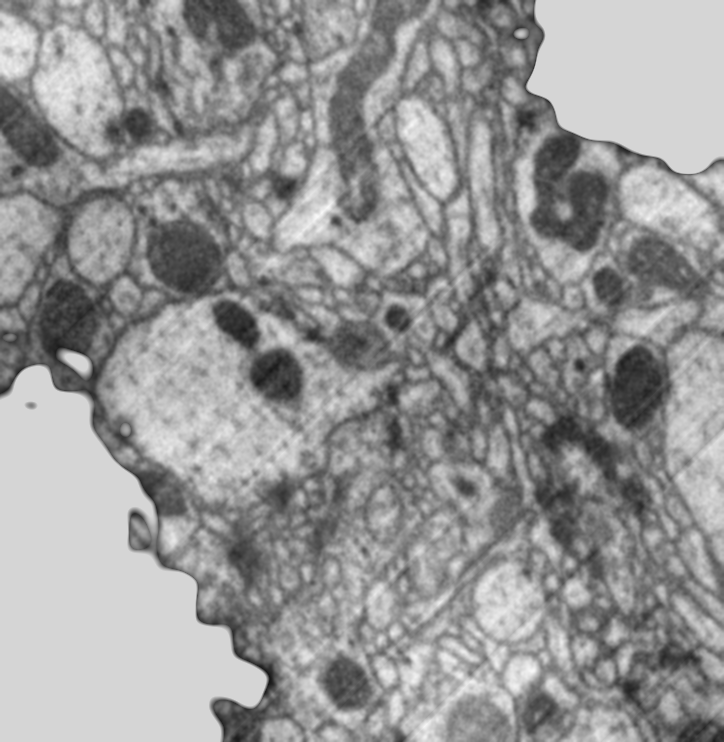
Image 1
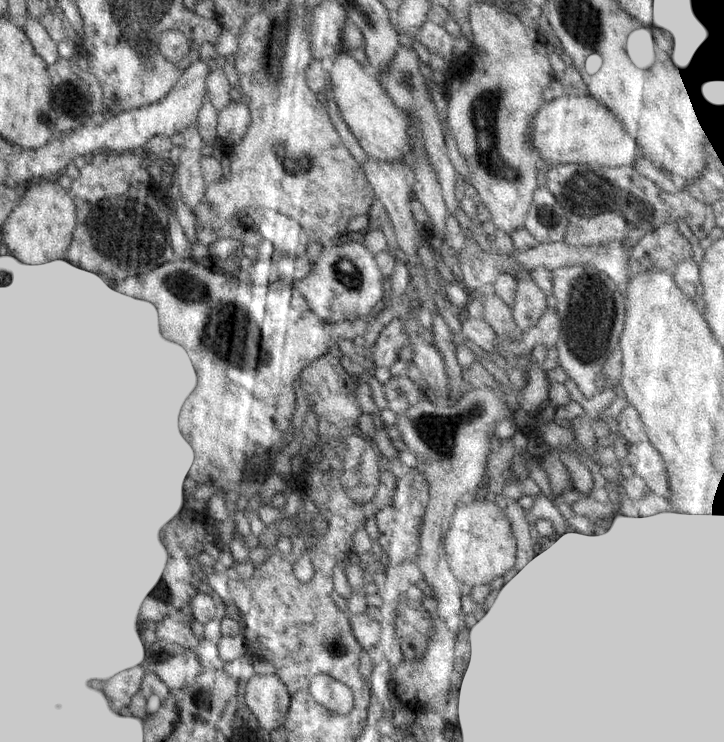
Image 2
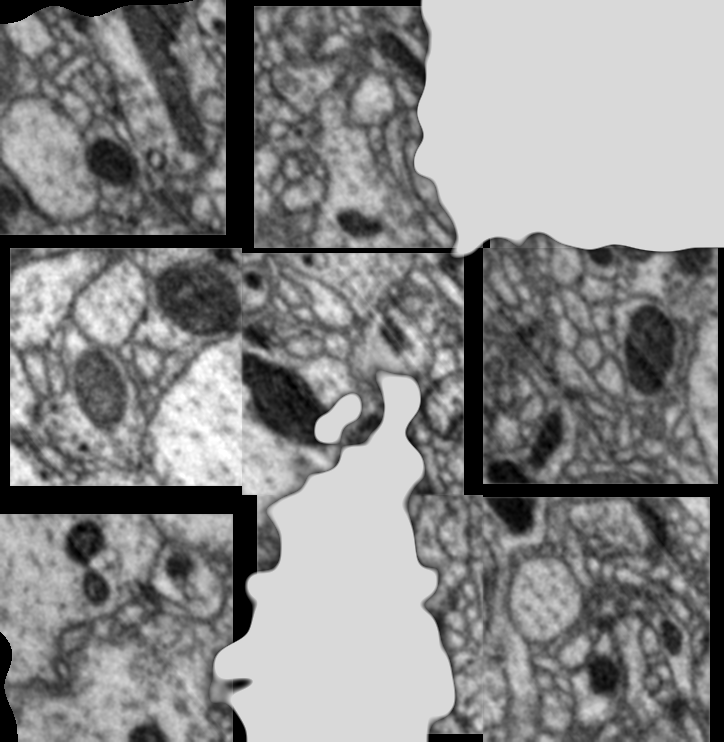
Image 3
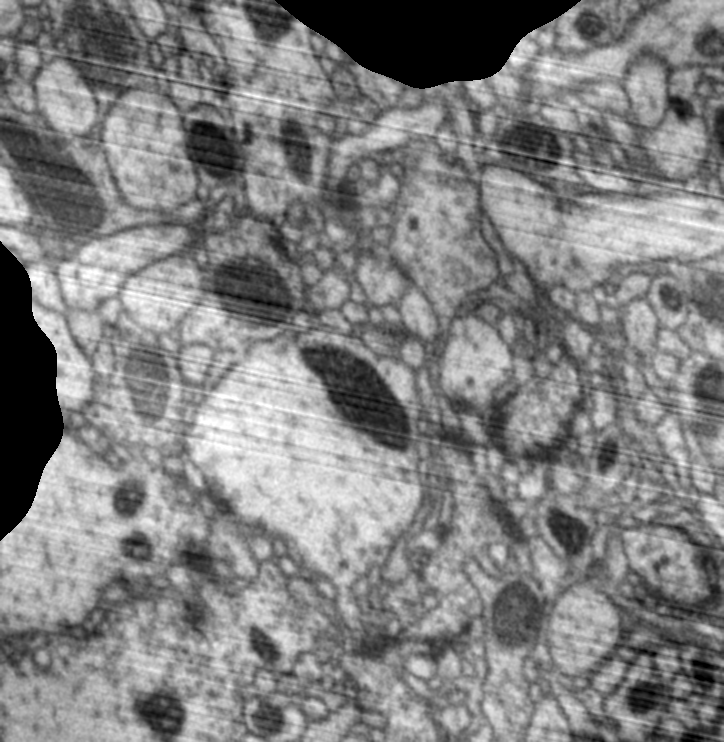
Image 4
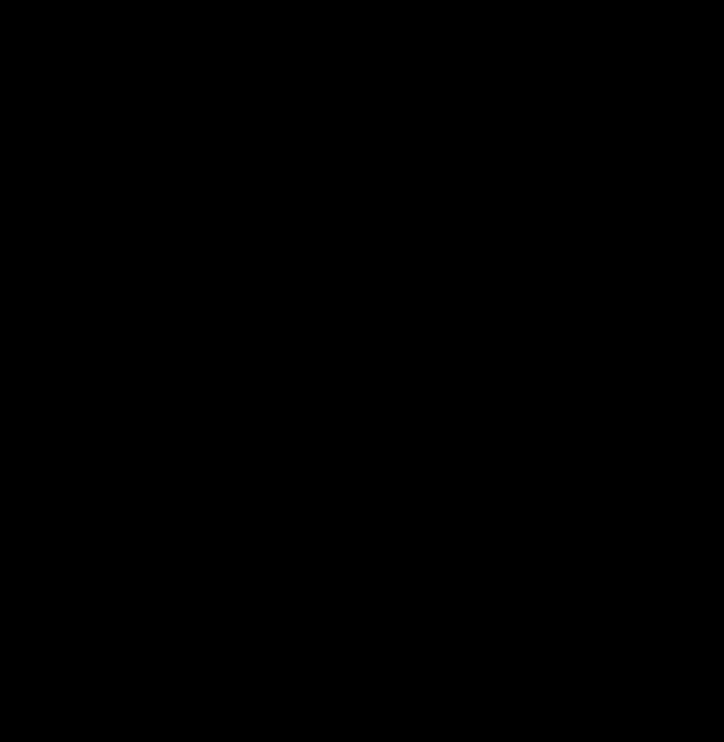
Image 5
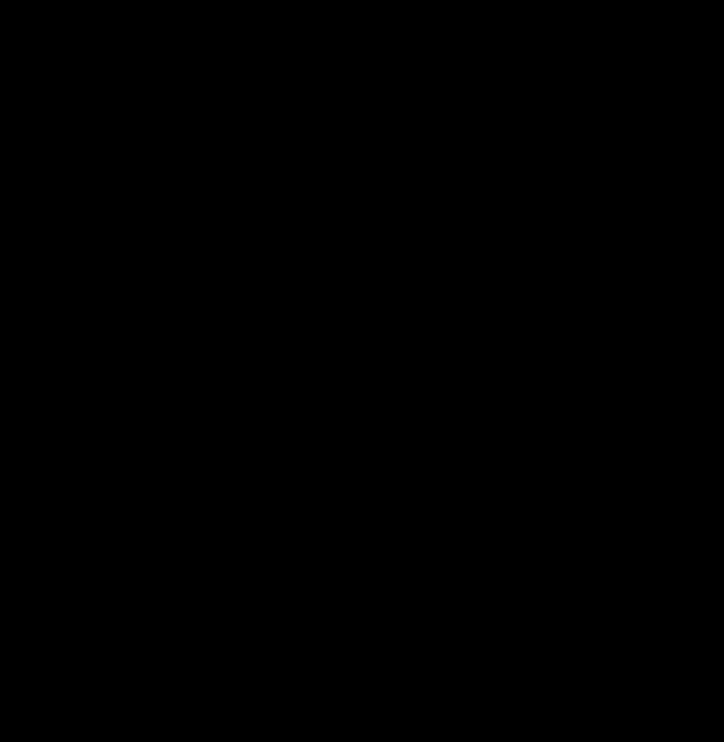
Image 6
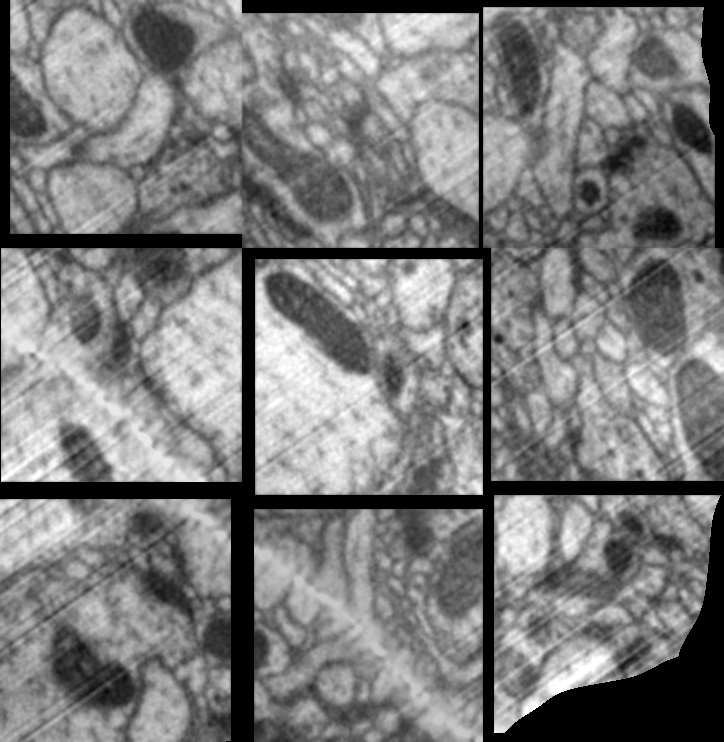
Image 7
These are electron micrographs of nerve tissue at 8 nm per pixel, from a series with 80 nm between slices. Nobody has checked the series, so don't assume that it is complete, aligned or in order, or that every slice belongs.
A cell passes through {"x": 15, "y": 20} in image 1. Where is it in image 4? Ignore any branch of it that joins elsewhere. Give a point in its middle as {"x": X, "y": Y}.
{"x": 65, "y": 102}

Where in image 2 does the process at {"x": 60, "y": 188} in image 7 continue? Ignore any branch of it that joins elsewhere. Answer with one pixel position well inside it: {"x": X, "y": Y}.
{"x": 39, "y": 231}

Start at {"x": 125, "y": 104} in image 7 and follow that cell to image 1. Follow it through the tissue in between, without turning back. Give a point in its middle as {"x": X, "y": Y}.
{"x": 73, "y": 85}

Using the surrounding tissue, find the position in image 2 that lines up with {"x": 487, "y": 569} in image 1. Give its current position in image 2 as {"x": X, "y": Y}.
{"x": 458, "y": 513}

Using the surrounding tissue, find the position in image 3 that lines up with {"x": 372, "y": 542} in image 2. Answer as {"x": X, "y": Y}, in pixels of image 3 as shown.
{"x": 467, "y": 593}

